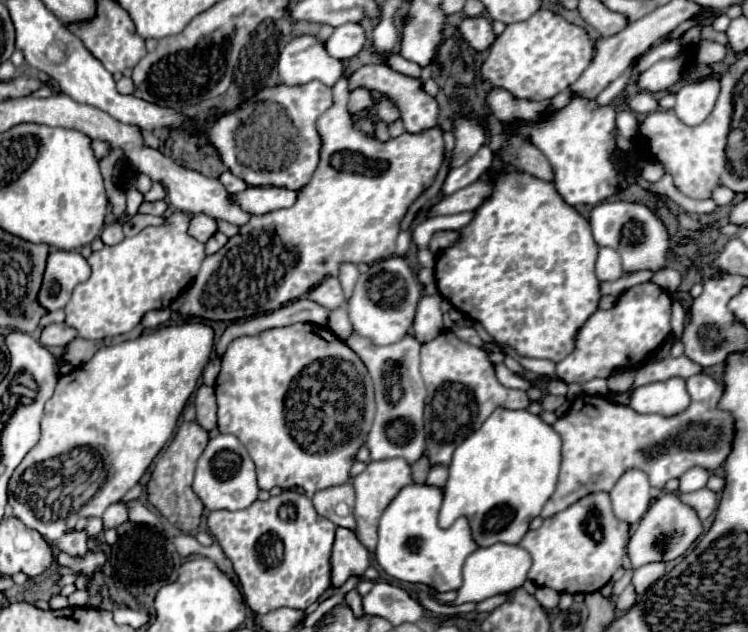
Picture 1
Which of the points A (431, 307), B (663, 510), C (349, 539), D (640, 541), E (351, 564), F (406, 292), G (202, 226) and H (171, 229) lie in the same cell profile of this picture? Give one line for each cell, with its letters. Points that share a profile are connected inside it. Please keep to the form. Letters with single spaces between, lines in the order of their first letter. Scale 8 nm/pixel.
A
B D
C E
F
G
H

